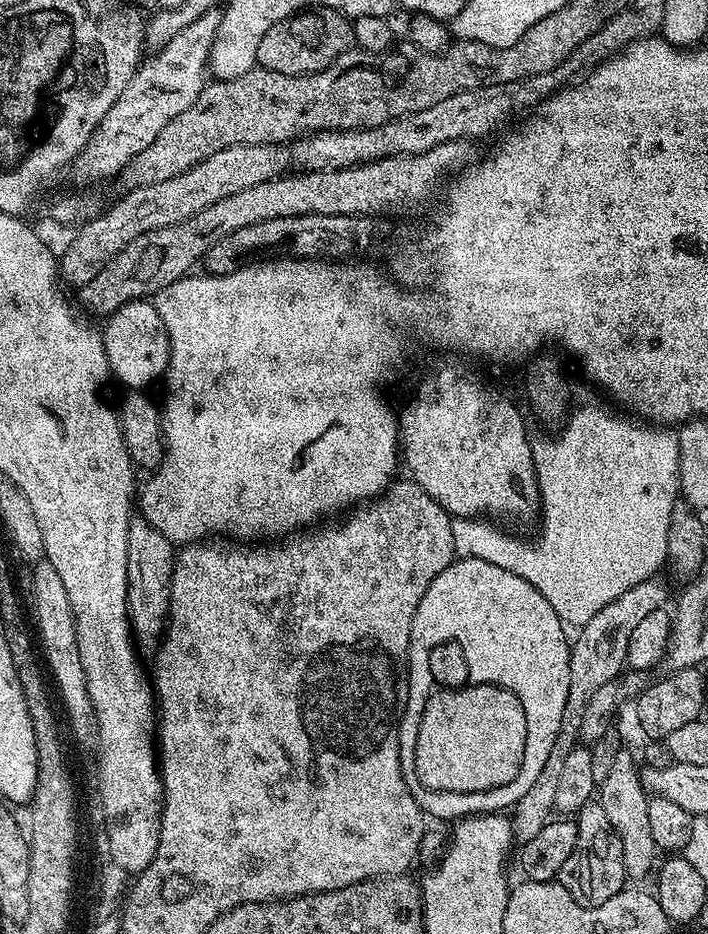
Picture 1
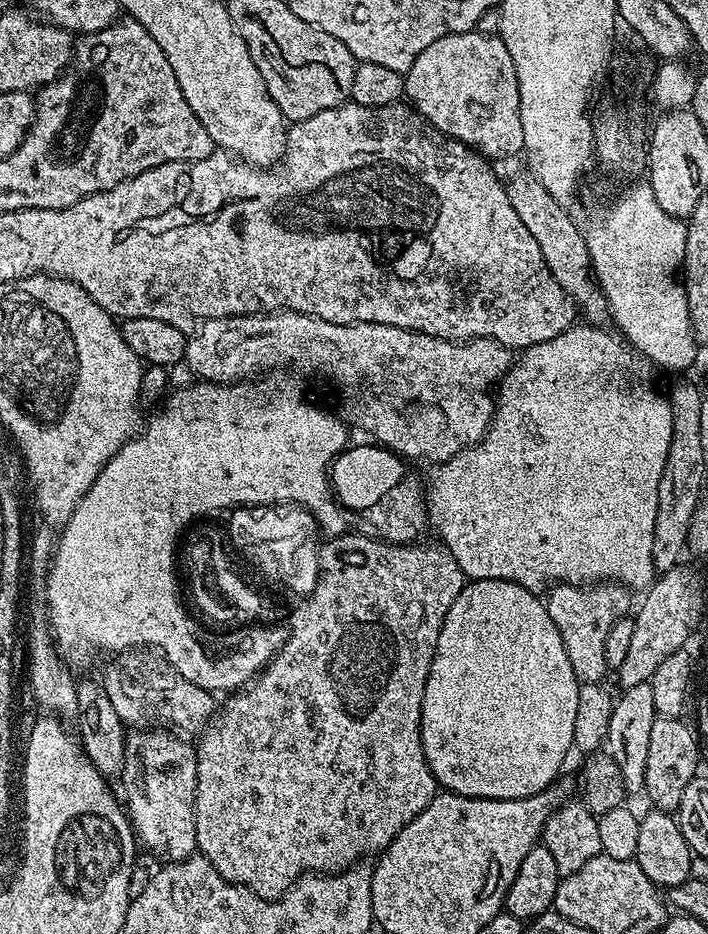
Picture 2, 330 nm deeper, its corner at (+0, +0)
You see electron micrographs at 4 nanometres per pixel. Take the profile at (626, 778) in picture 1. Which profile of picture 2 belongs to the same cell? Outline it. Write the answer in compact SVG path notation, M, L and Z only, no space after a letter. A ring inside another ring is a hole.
M615 582L559 583L547 593L548 613L550 618L554 618L554 626L558 626L558 634L562 634L566 658L570 658L570 666L574 666L574 674L581 684L599 684L605 679L604 675L609 675L606 638L610 634L610 626L633 611L632 596L629 589Z

